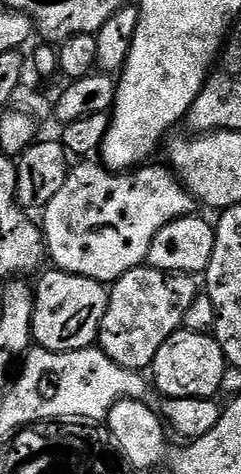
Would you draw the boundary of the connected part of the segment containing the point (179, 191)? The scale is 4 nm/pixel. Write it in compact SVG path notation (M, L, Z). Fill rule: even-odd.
M76 162L71 165L66 182L62 185L62 190L58 190L58 194L54 194L54 198L50 198L48 207L43 209L42 231L44 234L44 242L46 245L46 256L49 261L53 260L55 267L62 272L69 272L75 276L85 276L91 280L99 280L101 282L115 282L121 276L126 275L132 268L141 267L147 261L148 251L152 245L153 238L158 234L158 230L162 230L170 222L180 219L181 216L190 216L194 212L194 201L192 195L188 193L187 188L176 179L175 175L167 167L164 168L148 168L152 166L141 166L135 170L129 170L123 174L118 172L109 172L103 163L88 164L92 162Z

